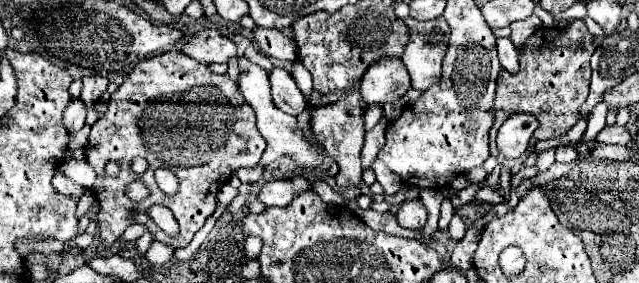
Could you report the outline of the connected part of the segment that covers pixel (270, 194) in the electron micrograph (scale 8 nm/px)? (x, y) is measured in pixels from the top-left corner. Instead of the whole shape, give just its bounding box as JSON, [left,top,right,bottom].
[258,176,310,206]

